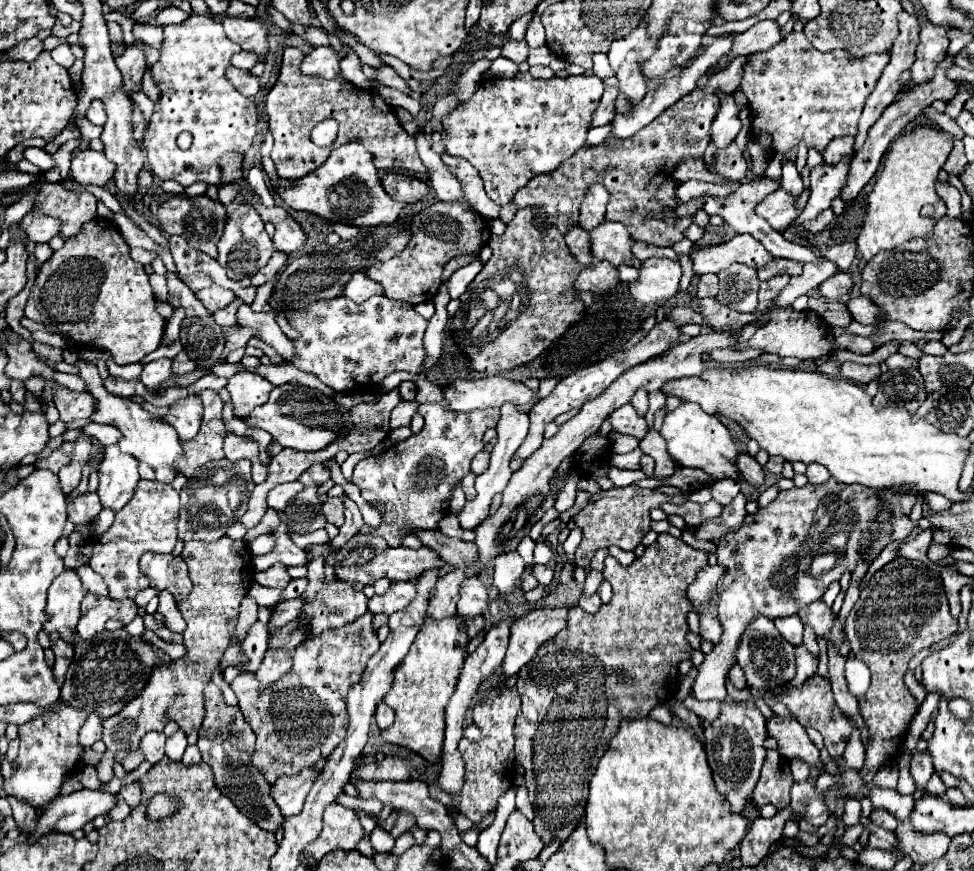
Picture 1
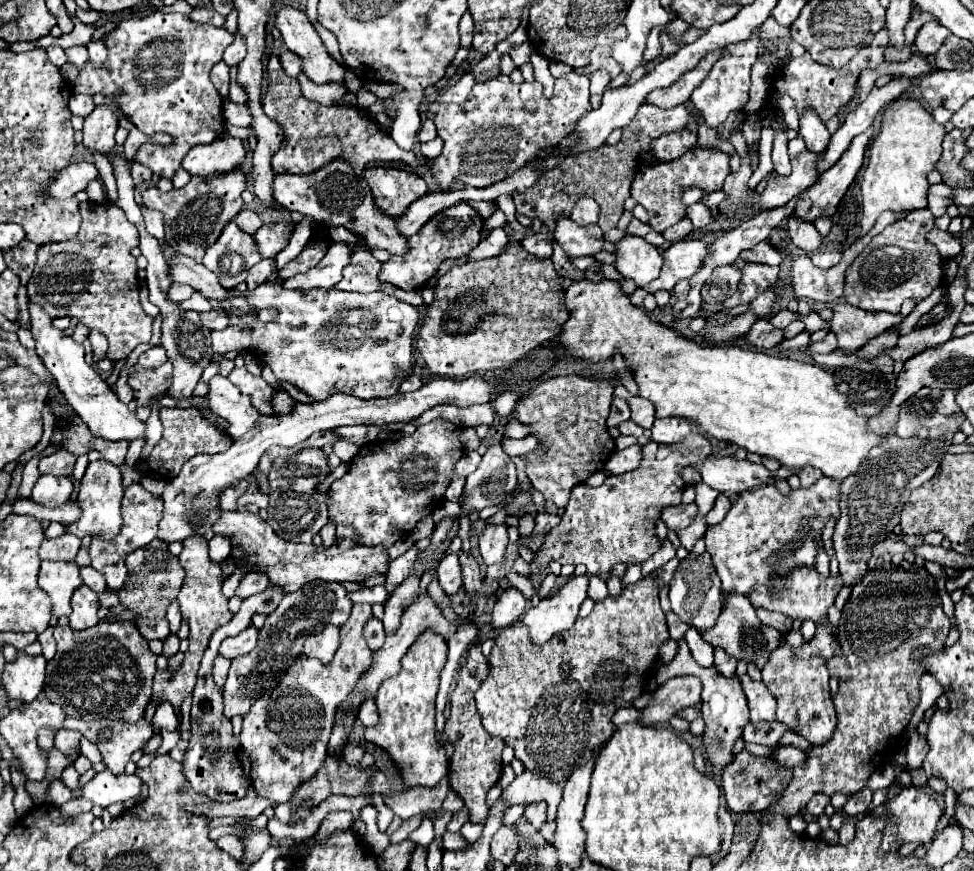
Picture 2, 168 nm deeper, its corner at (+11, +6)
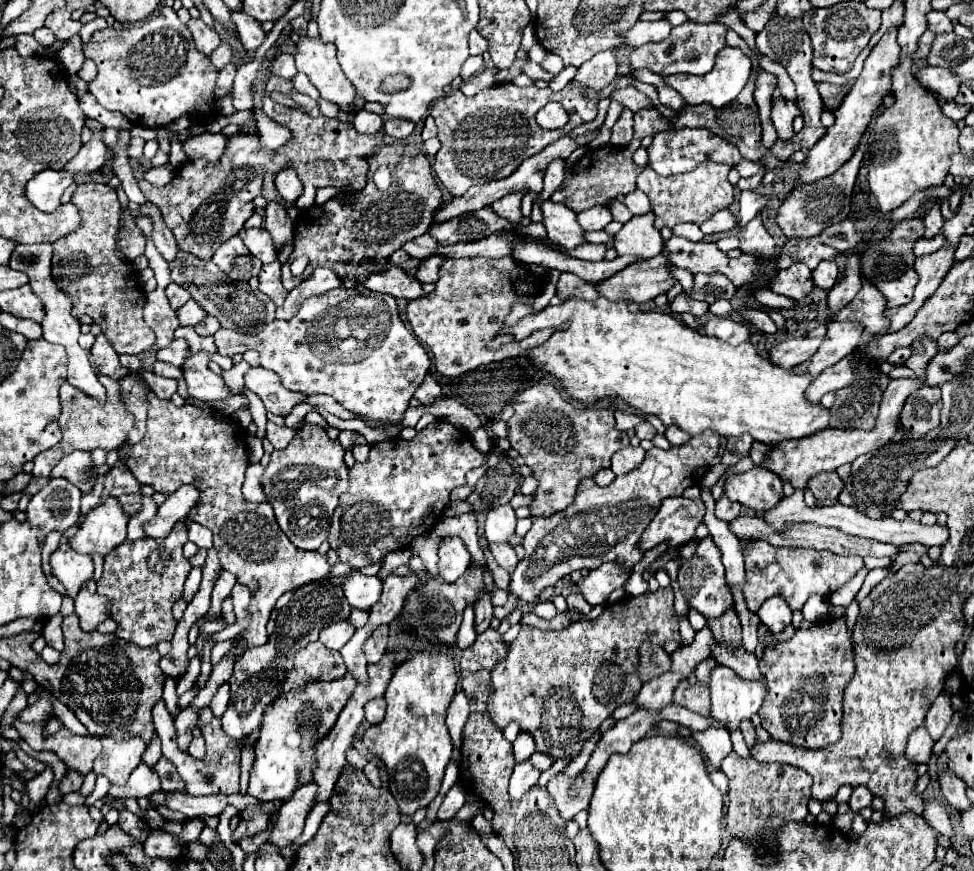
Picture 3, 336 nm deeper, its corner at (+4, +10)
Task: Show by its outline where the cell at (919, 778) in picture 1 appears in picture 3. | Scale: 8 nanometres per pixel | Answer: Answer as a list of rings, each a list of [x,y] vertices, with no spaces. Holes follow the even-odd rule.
[[[940,694],[936,702],[930,706],[926,718],[924,718],[924,728],[928,730],[930,738],[936,742],[944,734],[948,722],[952,718],[952,706],[950,706],[950,696]]]

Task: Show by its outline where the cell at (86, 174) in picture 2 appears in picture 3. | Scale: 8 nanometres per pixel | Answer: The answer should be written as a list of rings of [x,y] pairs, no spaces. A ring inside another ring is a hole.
[[[42,170],[36,174],[28,186],[28,200],[42,212],[54,212],[60,206],[62,192],[74,182],[74,174],[66,170]]]

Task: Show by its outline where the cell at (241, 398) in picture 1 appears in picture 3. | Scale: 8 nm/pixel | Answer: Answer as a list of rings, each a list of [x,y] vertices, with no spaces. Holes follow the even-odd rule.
[[[258,366],[258,368],[250,368],[244,376],[244,382],[246,382],[246,388],[252,390],[254,394],[260,396],[260,400],[264,402],[266,410],[272,412],[272,414],[280,414],[280,416],[286,416],[290,414],[290,410],[298,404],[298,402],[304,402],[304,396],[298,394],[298,392],[290,392],[282,386],[280,378]]]

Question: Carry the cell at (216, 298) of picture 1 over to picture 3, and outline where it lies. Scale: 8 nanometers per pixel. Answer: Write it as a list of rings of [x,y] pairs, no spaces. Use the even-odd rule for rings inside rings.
[[[188,300],[176,314],[178,314],[180,324],[184,324],[184,326],[194,326],[194,324],[198,324],[198,322],[206,316],[206,310],[204,310],[202,306],[198,306],[198,302]]]

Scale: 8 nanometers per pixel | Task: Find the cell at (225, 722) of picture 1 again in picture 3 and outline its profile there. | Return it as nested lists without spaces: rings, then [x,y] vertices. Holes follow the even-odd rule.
[[[160,700],[154,710],[154,728],[162,740],[162,754],[176,766],[180,778],[186,784],[186,792],[192,796],[212,796],[212,794],[238,794],[238,778],[240,778],[240,742],[224,734],[222,730],[222,718],[214,716],[210,708],[202,708],[198,716],[198,726],[202,730],[202,736],[206,740],[206,756],[204,760],[196,760],[188,752],[182,752],[176,744],[176,728],[172,726],[172,718],[164,706],[164,700]]]

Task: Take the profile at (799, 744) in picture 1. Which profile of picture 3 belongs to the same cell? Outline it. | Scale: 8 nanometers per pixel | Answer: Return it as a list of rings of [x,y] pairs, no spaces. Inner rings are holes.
[[[714,642],[714,654],[712,656],[718,660],[718,664],[726,664],[728,668],[738,672],[745,680],[758,680],[766,686],[766,678],[760,672],[759,660],[756,660],[756,656],[746,652],[744,648],[738,650],[738,654],[730,654],[730,650],[722,650],[722,646],[718,646]]]

